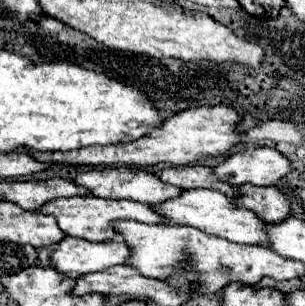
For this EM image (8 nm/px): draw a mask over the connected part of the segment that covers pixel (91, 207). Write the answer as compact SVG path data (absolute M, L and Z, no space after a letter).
M76 196L76 198L56 198L48 204L44 204L40 208L42 214L52 214L58 220L60 230L64 230L68 236L76 236L76 238L84 238L88 242L106 242L116 238L116 230L114 230L114 222L122 220L122 218L130 218L130 220L138 220L138 222L146 222L146 224L164 224L166 218L162 218L154 206L148 204L140 204L134 200L102 200L96 196Z

